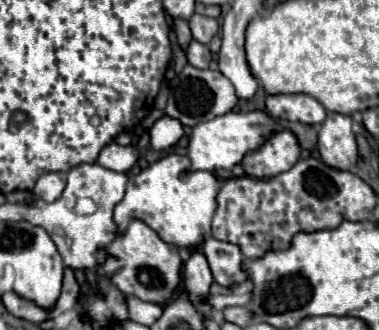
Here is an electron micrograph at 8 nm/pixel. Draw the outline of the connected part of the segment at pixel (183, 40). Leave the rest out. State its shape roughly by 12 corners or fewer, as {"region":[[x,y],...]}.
{"region":[[185,20],[175,22],[177,44],[185,50],[191,30]]}

